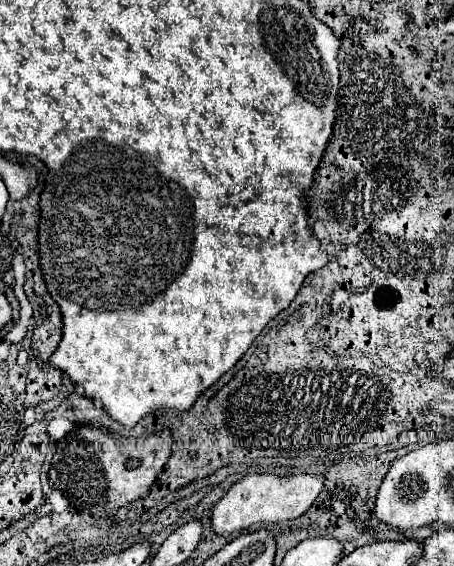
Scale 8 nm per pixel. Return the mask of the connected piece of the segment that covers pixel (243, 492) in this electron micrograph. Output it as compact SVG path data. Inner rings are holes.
M274 473L246 475L230 487L230 491L212 509L212 529L216 535L230 535L248 527L264 527L272 523L284 523L304 515L314 499L324 489L324 475L290 475L278 477Z

